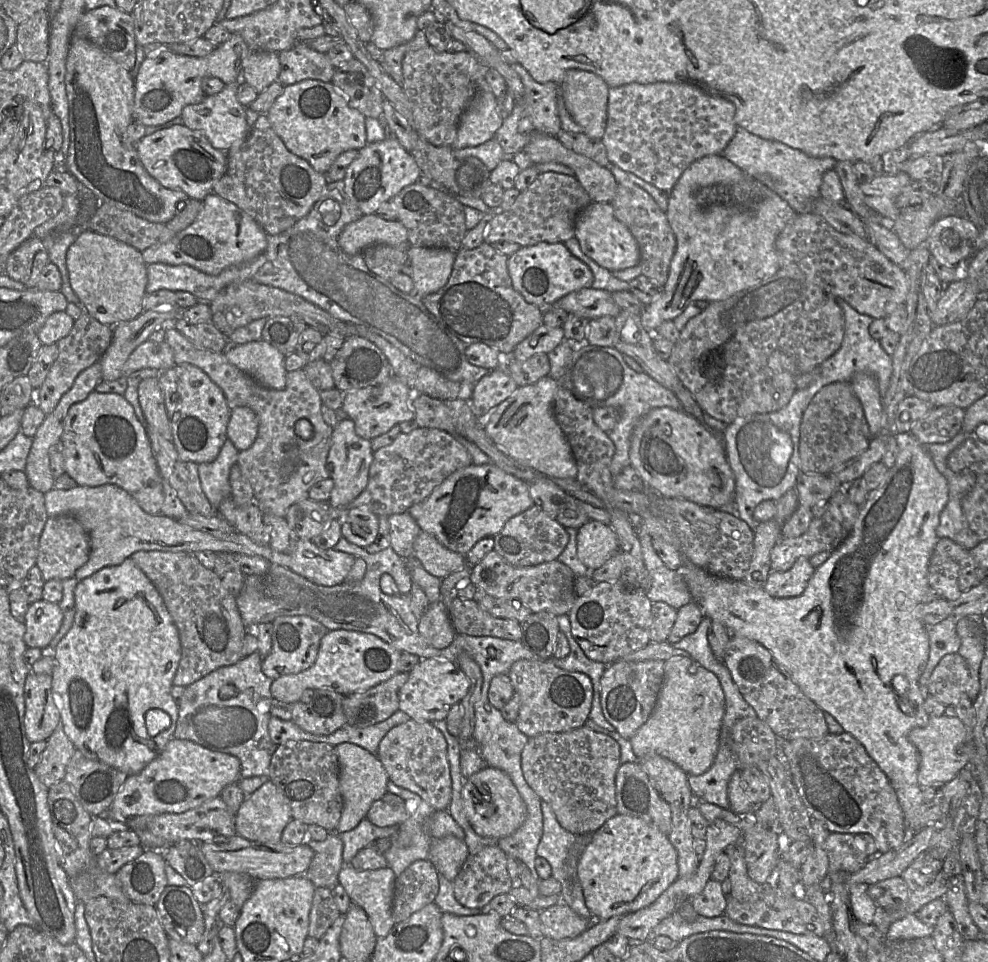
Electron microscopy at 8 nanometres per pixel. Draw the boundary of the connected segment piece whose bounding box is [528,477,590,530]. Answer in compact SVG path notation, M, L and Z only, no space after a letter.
M547 477L529 484L534 503L565 528L580 529L590 521L580 502Z

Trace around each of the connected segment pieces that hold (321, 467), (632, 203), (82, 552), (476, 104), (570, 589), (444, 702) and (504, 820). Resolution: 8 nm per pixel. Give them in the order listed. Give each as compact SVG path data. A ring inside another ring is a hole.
M172 326L165 328L165 342L173 351L176 365L191 364L209 376L222 390L229 409L245 406L256 413L256 439L248 449L239 451L237 463L254 490L254 501L260 510L285 518L293 504L308 499L313 485L329 477L326 460L333 428L322 417L319 391L303 369L287 372L284 389L267 388L231 364L224 352L197 347ZM300 419L307 419L312 424L314 434L310 439L304 440L296 435L295 423Z
M618 185L611 202L615 217L628 227L640 250L642 274L662 288L668 279L669 267L676 249L676 238L663 212L651 195L636 185Z
M71 515L48 517L40 537L36 561L45 582L72 578L76 571L87 563L89 555L89 535L75 517Z
M483 79L468 107L461 116L452 149L475 147L495 137L503 123L497 98Z
M494 550L472 566L470 575L470 582L477 587L479 594L519 601L533 613L545 611L556 616L568 615L575 604L578 598L574 591L575 579L574 572L558 560L514 567Z
M436 658L422 659L409 672L407 682L399 691L399 710L417 722L445 720L450 709L460 703L470 688L470 681L458 663Z
M487 766L464 779L461 795L467 819L474 831L482 837L500 839L512 835L526 819L525 802L510 777L500 769Z

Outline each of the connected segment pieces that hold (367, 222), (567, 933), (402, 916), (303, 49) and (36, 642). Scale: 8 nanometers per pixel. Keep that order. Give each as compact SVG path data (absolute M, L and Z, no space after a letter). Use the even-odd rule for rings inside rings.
M375 213L347 224L338 236L340 249L348 255L361 254L366 247L378 243L408 243L407 229L399 220L387 221Z
M564 903L540 911L539 919L543 936L555 940L574 938L596 921L595 918L587 919L579 916Z
M417 860L395 879L392 914L395 923L408 919L434 899L439 890L438 872L430 860Z
M297 42L289 50L279 53L281 70L278 81L286 85L303 80L331 82L335 67L325 53L320 53L304 42Z
M42 599L30 604L24 622L26 627L24 641L27 647L48 649L61 627L63 616L58 603Z

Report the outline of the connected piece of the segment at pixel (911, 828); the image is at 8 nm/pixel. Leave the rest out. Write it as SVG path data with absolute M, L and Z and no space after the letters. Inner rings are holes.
M910 433L907 435L894 435L900 437L900 452L895 465L888 469L881 485L874 491L867 494L867 500L860 507L858 518L854 524L850 536L834 550L830 557L821 564L814 572L804 592L797 597L775 598L767 593L763 587L751 586L745 580L731 580L716 576L707 570L685 562L679 570L693 602L697 603L711 621L717 621L725 625L735 636L741 636L762 644L768 649L773 657L778 661L790 675L792 681L798 685L800 690L810 698L824 713L830 713L843 727L844 731L851 734L863 747L868 755L877 763L879 768L885 773L892 785L899 804L903 810L906 829L909 833L919 831L919 808L924 803L922 788L918 782L918 770L920 764L920 753L918 749L909 741L908 733L915 727L927 725L929 714L924 707L925 690L919 683L919 678L926 666L929 656L929 639L926 631L926 624L921 618L923 596L929 588L928 568L938 537L936 529L939 525L940 514L949 499L949 489L947 479L937 470L935 464L928 454L925 445L920 444ZM895 676L902 676L908 683L908 691L905 697L898 697L892 687L892 679Z

